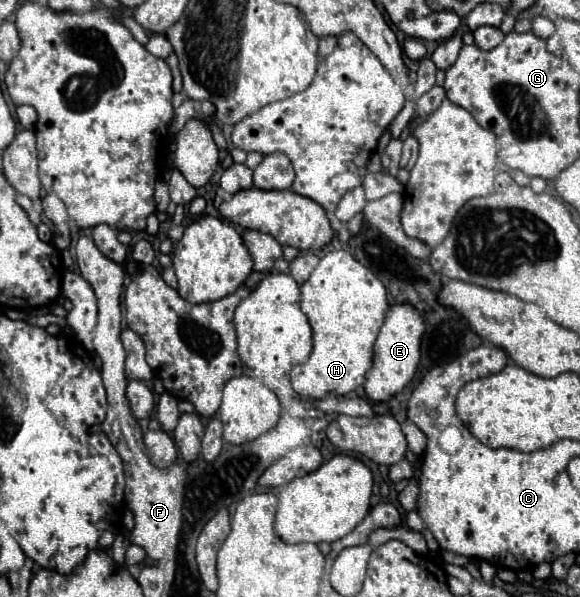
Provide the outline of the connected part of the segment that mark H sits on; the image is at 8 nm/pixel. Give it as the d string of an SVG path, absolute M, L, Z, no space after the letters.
M347 251L327 253L319 265L313 269L305 285L301 285L301 311L307 315L313 329L313 351L305 365L295 365L291 371L293 389L307 399L323 399L329 395L347 395L365 383L365 371L373 361L373 345L377 341L379 329L387 317L387 293L383 283L355 261Z

